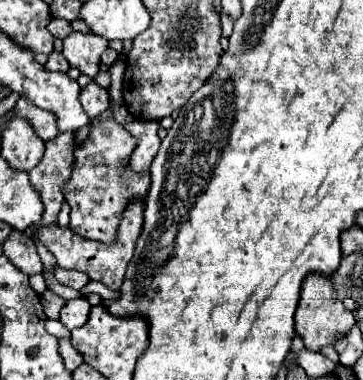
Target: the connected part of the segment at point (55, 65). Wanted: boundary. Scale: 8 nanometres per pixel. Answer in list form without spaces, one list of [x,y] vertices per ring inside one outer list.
[[[50,53],[48,63],[44,67],[46,67],[46,71],[62,71],[62,73],[66,73],[70,69],[70,65],[66,63],[66,59],[60,53]]]

